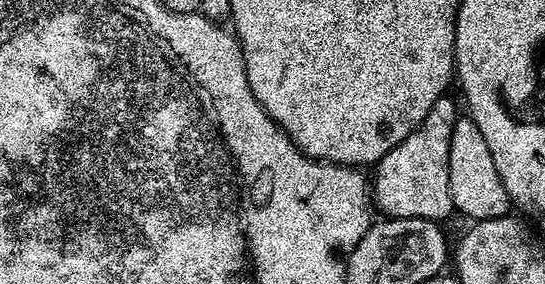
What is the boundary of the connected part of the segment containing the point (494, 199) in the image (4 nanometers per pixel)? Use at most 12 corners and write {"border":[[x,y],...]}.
{"border":[[460,117],[448,149],[454,210],[470,221],[511,214],[476,121]]}

